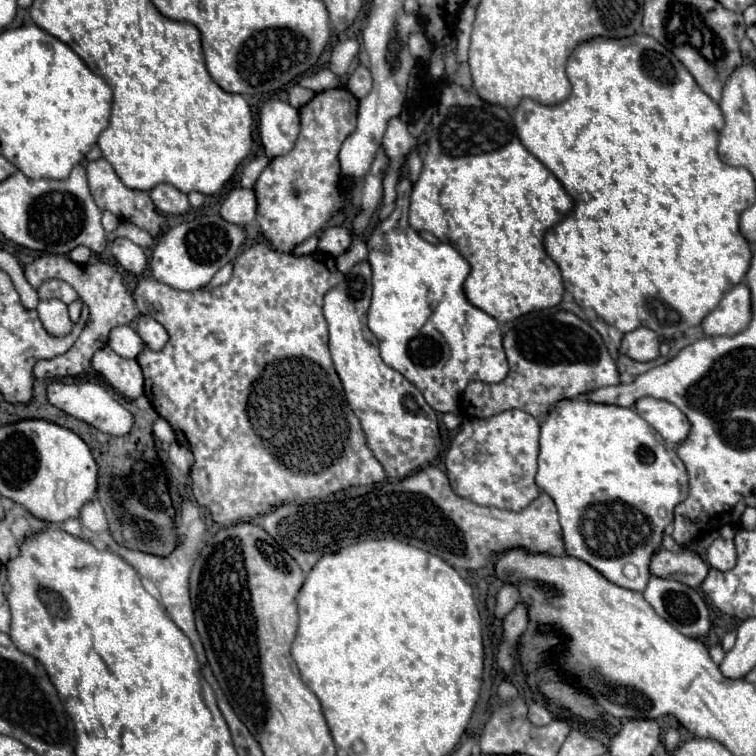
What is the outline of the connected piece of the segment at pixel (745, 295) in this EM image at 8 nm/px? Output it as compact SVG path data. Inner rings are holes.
M745 282L727 290L719 302L719 306L709 312L701 328L707 336L733 336L741 332L751 320L751 298Z

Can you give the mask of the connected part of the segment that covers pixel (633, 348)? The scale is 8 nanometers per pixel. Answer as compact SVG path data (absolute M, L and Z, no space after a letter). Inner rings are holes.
M639 326L623 336L619 350L637 362L655 360L659 356L659 334L651 332L651 328Z

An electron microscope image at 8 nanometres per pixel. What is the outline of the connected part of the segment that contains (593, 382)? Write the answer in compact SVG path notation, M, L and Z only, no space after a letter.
M539 310L523 314L503 336L503 348L509 360L507 378L497 384L471 382L461 396L461 410L465 416L489 418L517 408L529 412L541 422L561 398L577 398L593 392L595 388L619 384L615 360L609 356L599 332L567 310Z

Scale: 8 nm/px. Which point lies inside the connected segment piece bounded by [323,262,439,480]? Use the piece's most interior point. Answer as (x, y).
(394, 415)

